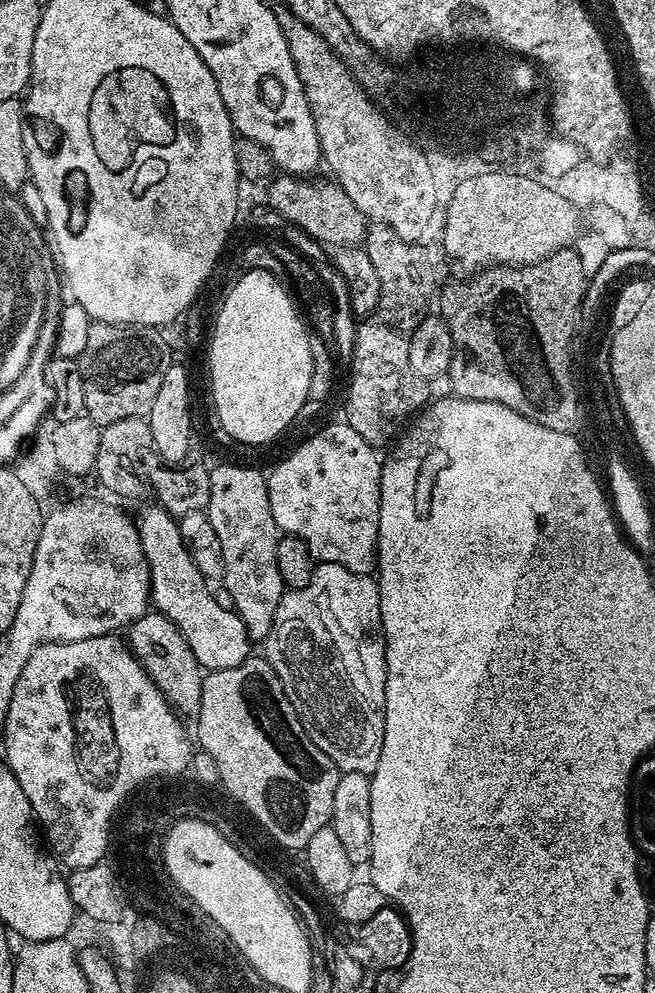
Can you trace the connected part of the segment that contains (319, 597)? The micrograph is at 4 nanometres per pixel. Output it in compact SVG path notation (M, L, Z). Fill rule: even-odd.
M317 563L312 569L310 582L301 588L285 591L284 597L278 602L278 610L274 614L274 626L270 634L262 642L263 659L278 674L278 682L282 682L282 690L286 690L286 698L290 698L290 706L298 714L306 734L340 769L341 773L357 772L371 777L373 770L378 766L378 758L382 758L382 738L384 737L384 707L386 706L386 654L384 653L384 627L380 617L380 591L372 576L354 574L346 570L346 566L337 564Z

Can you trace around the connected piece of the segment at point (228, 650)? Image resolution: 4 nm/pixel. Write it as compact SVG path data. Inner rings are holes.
M151 506L138 516L138 527L140 532L140 546L145 554L145 560L149 568L149 582L151 584L150 600L155 611L160 612L174 626L178 626L180 633L186 638L190 650L194 650L194 658L200 663L204 670L226 670L230 666L238 666L244 663L250 655L250 641L246 626L241 622L239 616L231 607L222 605L216 601L214 593L208 589L209 581L199 572L194 558L185 543L177 517L169 515L165 508Z

